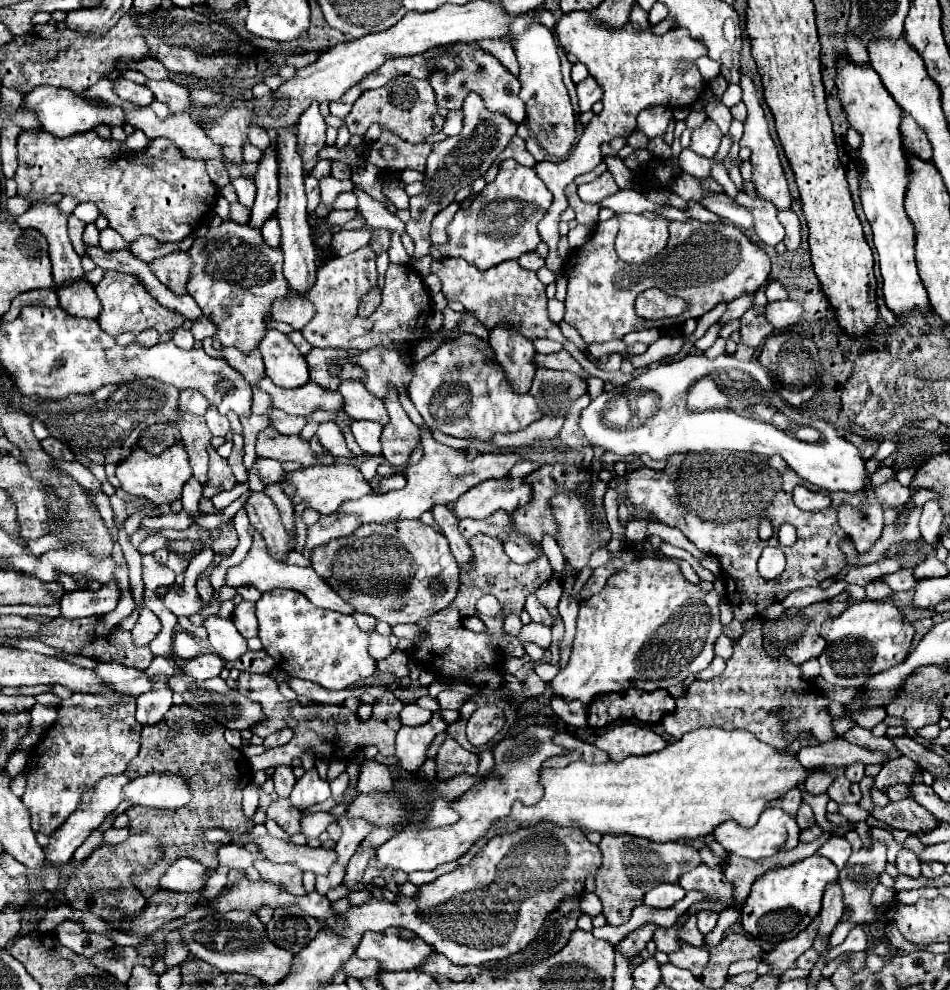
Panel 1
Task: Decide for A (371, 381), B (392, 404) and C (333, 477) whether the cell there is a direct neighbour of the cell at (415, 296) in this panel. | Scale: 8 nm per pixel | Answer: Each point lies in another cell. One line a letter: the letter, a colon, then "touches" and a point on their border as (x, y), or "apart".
A: touches (375, 346)
B: apart
C: apart

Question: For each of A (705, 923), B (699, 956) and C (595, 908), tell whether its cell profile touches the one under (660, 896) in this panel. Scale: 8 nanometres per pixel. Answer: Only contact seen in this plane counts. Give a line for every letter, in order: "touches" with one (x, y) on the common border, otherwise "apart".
A: apart
B: apart
C: apart

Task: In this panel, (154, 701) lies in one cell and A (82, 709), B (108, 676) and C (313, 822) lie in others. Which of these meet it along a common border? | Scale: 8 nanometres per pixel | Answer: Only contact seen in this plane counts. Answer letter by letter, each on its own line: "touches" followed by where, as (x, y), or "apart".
A: touches (135, 712)
B: touches (145, 691)
C: apart

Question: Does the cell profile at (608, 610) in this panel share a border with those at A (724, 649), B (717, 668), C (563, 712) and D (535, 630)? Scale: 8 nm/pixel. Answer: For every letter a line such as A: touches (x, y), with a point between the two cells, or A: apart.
A: touches (715, 642)
B: touches (706, 667)
C: touches (569, 701)
D: apart

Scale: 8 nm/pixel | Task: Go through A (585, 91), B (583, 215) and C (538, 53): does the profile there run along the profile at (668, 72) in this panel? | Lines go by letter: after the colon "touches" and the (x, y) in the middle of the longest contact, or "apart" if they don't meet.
A: touches (598, 84)
B: touches (566, 195)
C: touches (565, 156)

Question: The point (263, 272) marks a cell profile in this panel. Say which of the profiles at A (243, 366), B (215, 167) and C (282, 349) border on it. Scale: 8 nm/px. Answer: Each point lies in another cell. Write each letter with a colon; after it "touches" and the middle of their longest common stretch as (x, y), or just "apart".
A: touches (240, 349)
B: apart
C: touches (262, 337)

